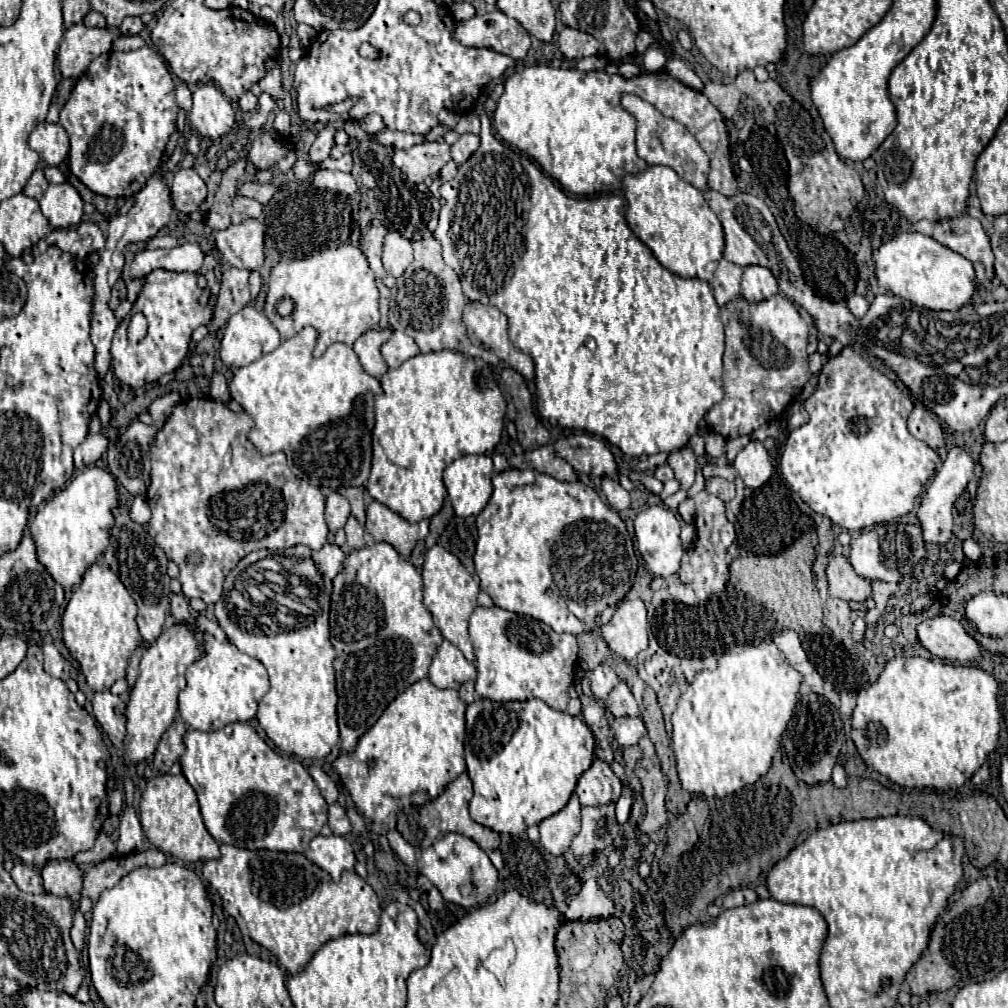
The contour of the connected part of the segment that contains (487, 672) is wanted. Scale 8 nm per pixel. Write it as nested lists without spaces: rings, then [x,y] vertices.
[[[477,606],[469,618],[469,634],[477,656],[475,690],[481,698],[497,702],[541,698],[553,710],[567,708],[567,688],[573,684],[579,652],[573,634],[557,634],[549,626],[545,630],[543,622],[499,606]]]

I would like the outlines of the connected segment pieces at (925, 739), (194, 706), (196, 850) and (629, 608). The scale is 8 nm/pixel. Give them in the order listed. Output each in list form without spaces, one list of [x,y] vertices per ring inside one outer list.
[[[893,658],[885,664],[879,680],[856,694],[851,738],[863,762],[891,782],[907,788],[959,788],[985,762],[999,738],[997,680],[975,666],[935,662],[927,658]]]
[[[193,632],[203,656],[187,668],[187,686],[179,694],[179,714],[195,730],[213,732],[233,722],[247,722],[255,716],[259,700],[269,690],[265,666],[243,654],[231,642],[219,642],[209,632]]]
[[[159,774],[147,780],[147,788],[139,804],[139,818],[145,838],[165,854],[171,854],[183,862],[219,858],[219,844],[207,832],[199,812],[195,790],[191,788],[191,784],[185,780],[183,774],[179,776]]]
[[[641,598],[619,600],[613,618],[599,626],[599,634],[609,648],[625,660],[633,660],[647,648],[647,632],[647,612]]]

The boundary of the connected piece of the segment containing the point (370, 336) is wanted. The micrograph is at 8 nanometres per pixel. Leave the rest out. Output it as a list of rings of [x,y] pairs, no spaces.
[[[391,328],[379,332],[379,330],[367,330],[355,344],[353,350],[363,366],[363,370],[367,374],[371,374],[373,378],[381,378],[387,372],[387,364],[383,362],[379,348],[381,344],[391,336]]]

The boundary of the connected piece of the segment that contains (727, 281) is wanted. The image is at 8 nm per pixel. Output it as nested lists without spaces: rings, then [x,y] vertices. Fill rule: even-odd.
[[[721,258],[719,266],[711,278],[711,286],[715,292],[715,300],[719,306],[723,306],[725,302],[737,298],[741,294],[741,274],[743,268]]]

